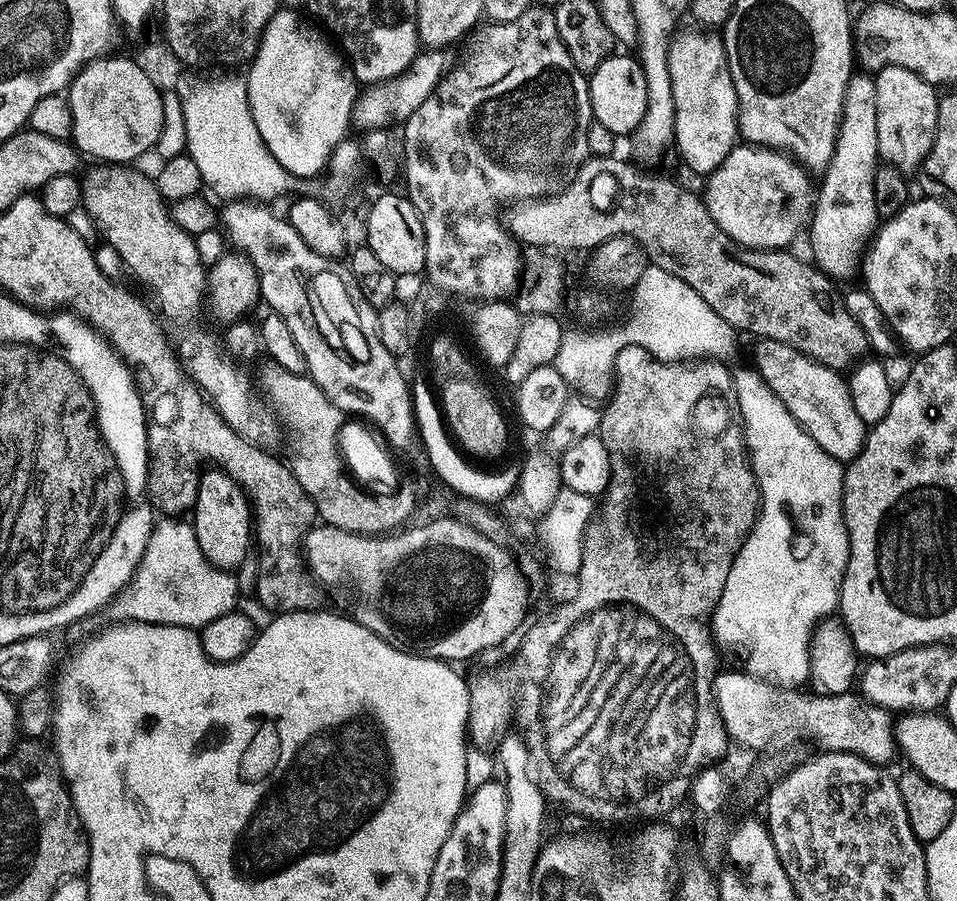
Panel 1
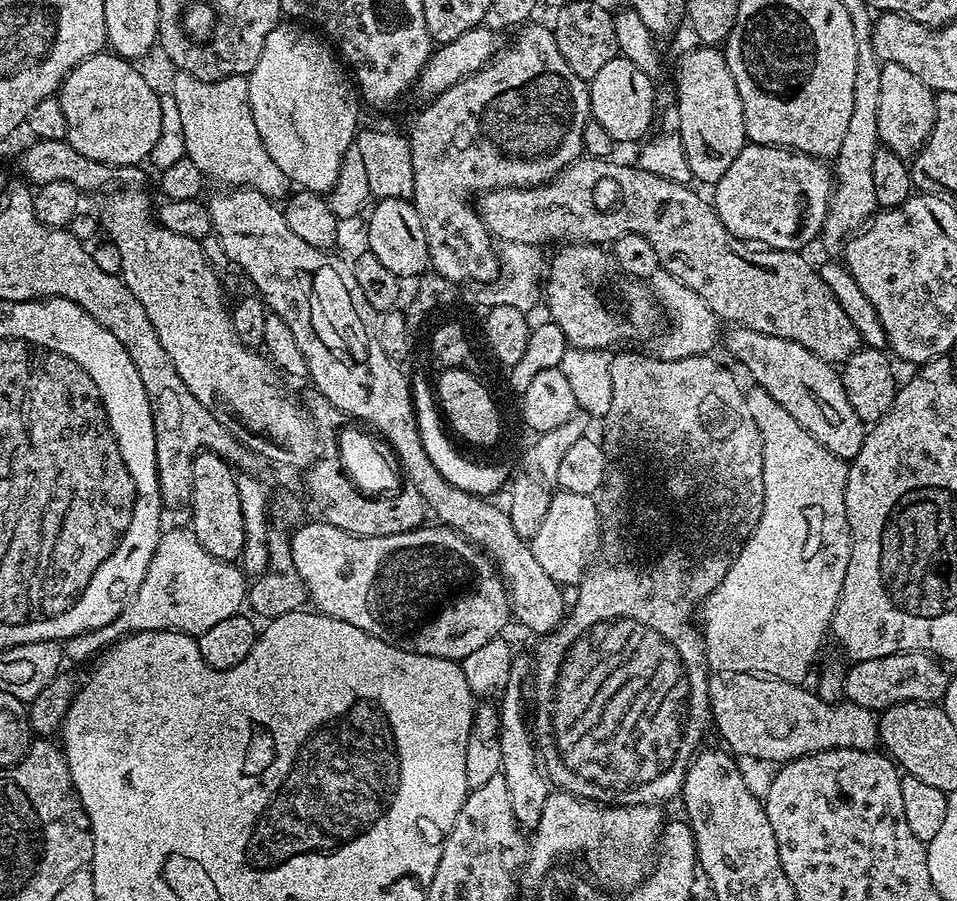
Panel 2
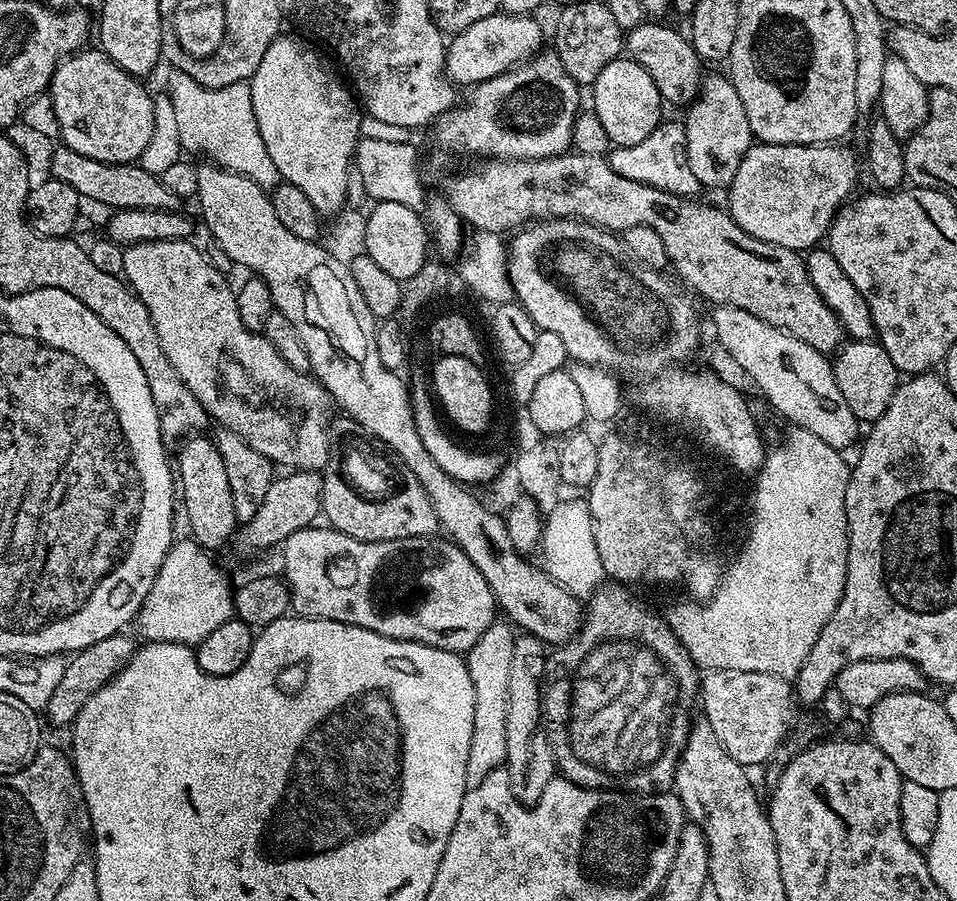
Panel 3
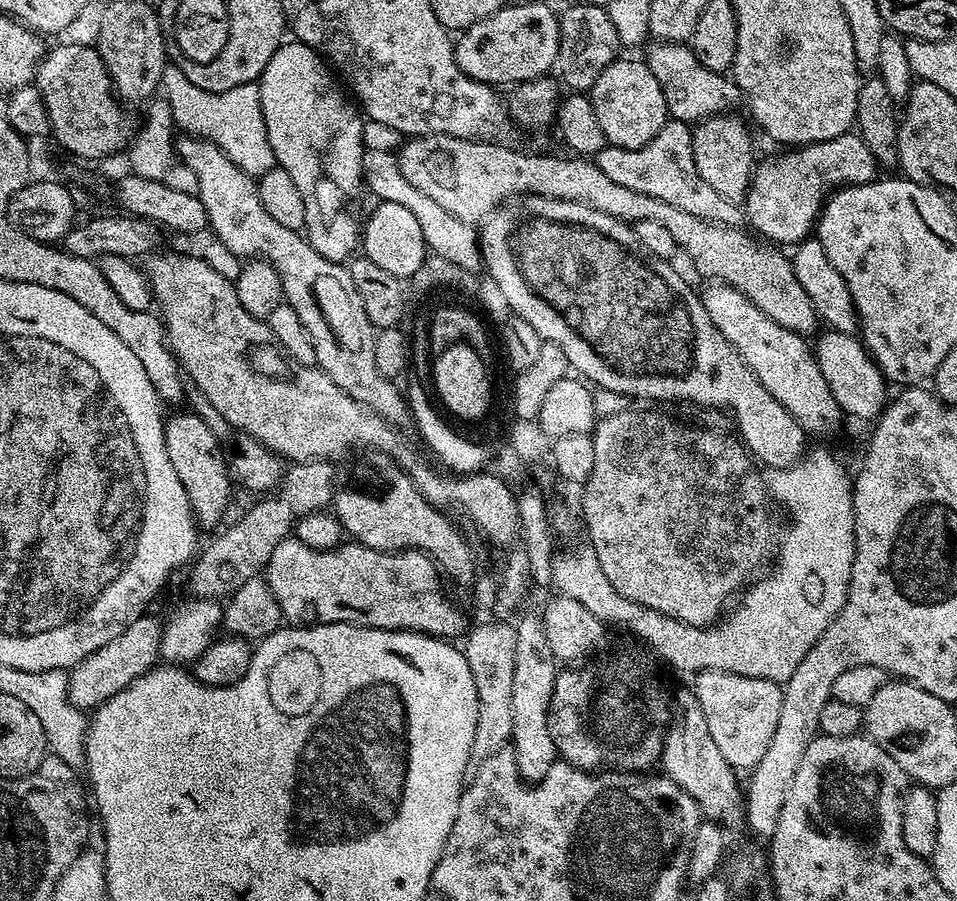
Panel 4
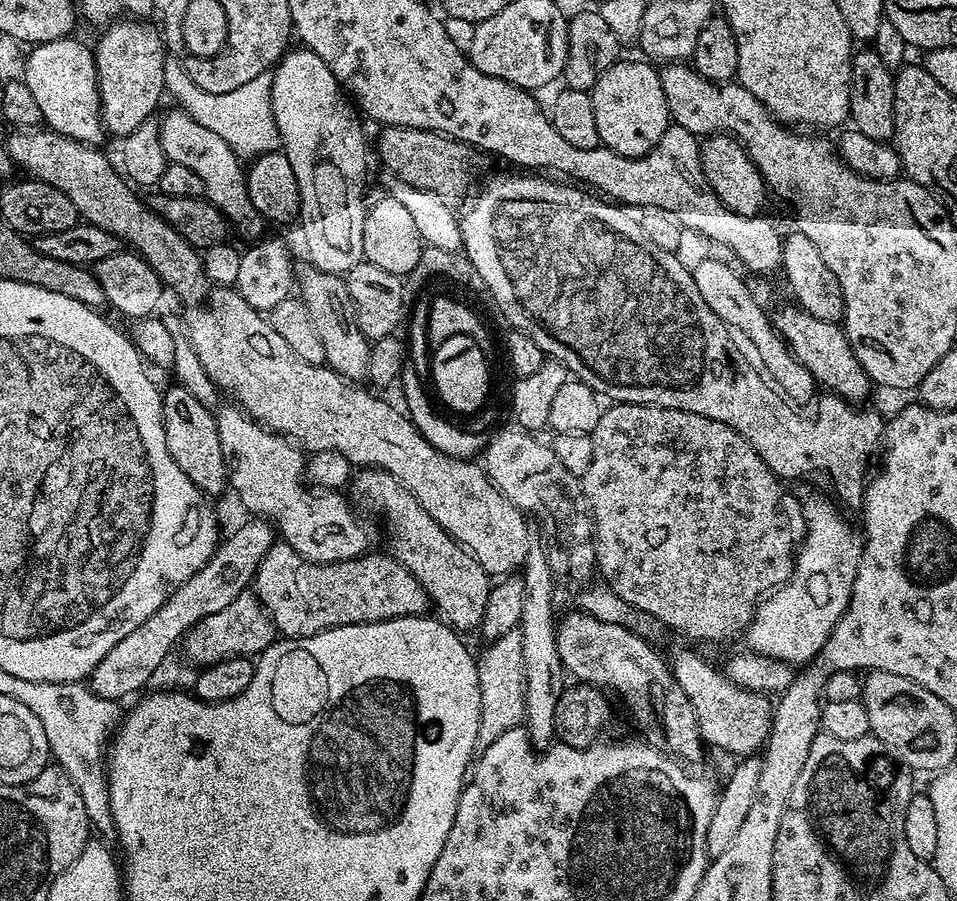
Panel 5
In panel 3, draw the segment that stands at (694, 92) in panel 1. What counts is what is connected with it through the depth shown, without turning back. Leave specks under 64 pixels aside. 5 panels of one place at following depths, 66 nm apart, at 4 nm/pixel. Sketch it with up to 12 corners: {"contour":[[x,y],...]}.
{"contour":[[705,75],[682,116],[694,178],[727,189],[754,143],[738,90]]}

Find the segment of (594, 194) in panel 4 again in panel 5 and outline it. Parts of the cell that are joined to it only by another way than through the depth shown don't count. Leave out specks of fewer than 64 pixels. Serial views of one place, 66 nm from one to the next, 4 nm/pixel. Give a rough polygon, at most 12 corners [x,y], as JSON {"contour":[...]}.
{"contour":[[384,126],[391,175],[449,202],[469,195],[471,144]]}

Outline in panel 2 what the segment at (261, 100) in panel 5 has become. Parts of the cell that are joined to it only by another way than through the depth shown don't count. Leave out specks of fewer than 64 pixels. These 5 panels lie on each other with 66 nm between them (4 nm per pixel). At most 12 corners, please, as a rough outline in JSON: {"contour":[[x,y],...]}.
{"contour":[[173,71],[185,155],[220,186],[273,202],[290,182],[266,154],[247,76]]}

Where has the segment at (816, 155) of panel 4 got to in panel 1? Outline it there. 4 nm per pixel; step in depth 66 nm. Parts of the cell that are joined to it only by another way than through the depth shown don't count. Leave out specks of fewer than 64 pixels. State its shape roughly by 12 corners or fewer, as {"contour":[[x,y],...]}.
{"contour":[[737,146],[702,199],[735,244],[784,250],[814,204],[785,153]]}

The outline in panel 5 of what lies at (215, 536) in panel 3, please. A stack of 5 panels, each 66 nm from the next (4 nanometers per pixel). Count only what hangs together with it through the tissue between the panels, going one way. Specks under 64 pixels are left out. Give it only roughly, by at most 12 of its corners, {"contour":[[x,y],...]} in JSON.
{"contour":[[165,387],[170,458],[213,498],[228,484],[215,415]]}

